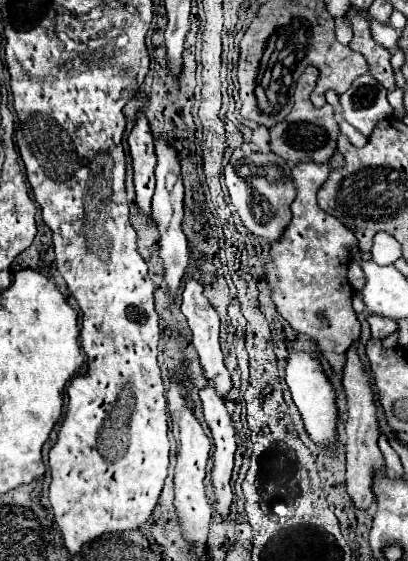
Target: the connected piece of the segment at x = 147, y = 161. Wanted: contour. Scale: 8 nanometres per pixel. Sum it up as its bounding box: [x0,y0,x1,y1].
[128,109,156,213]

